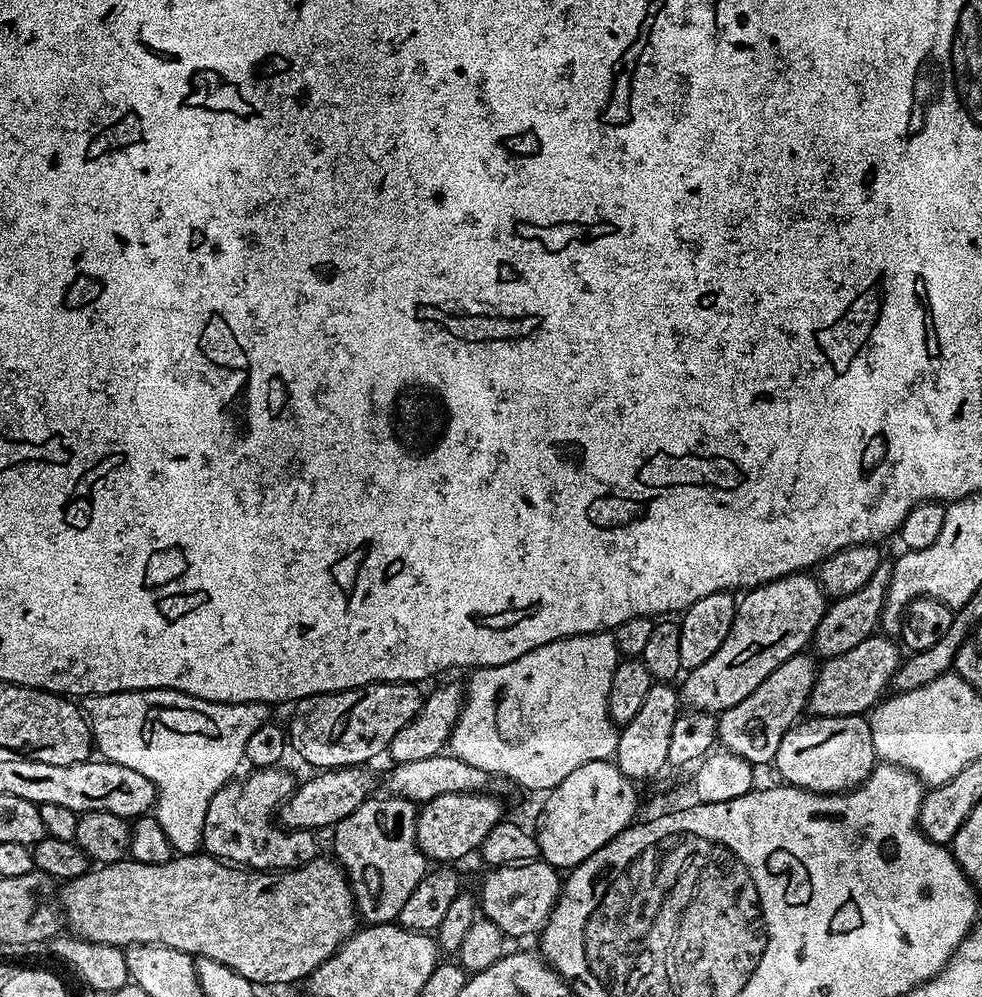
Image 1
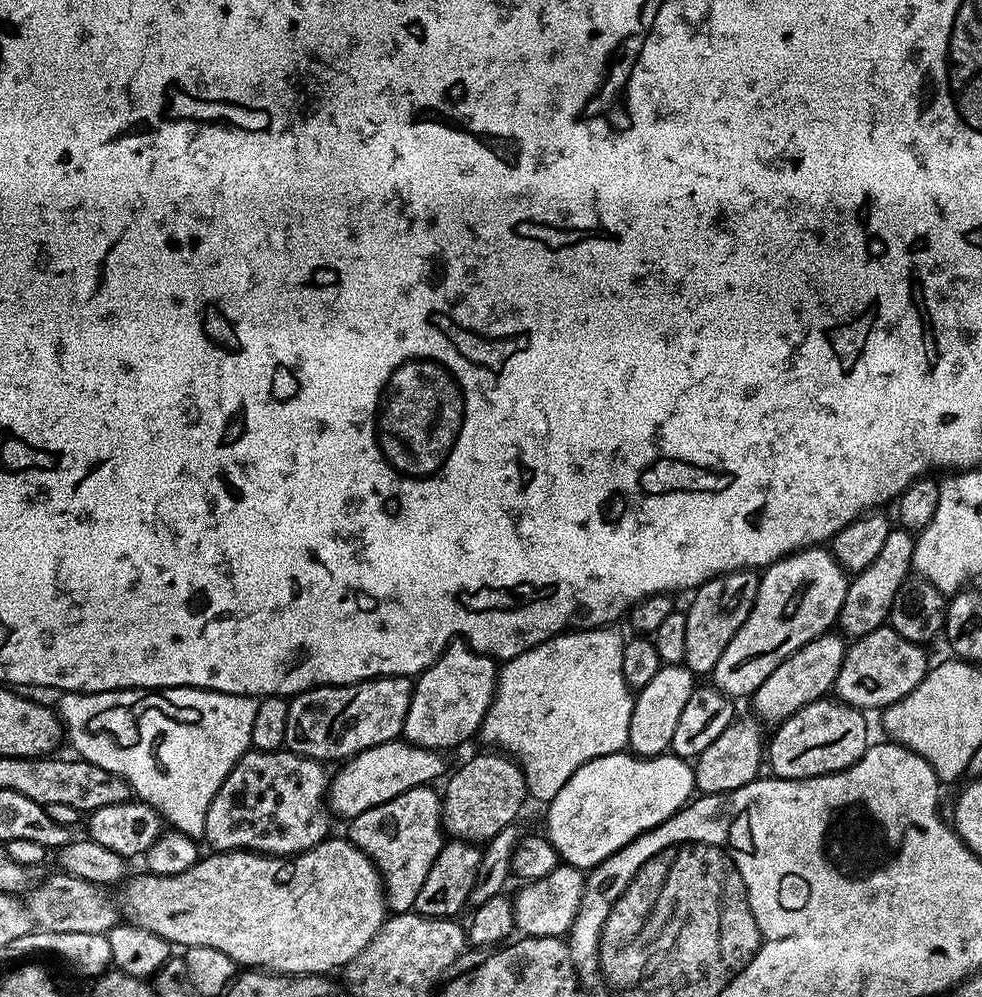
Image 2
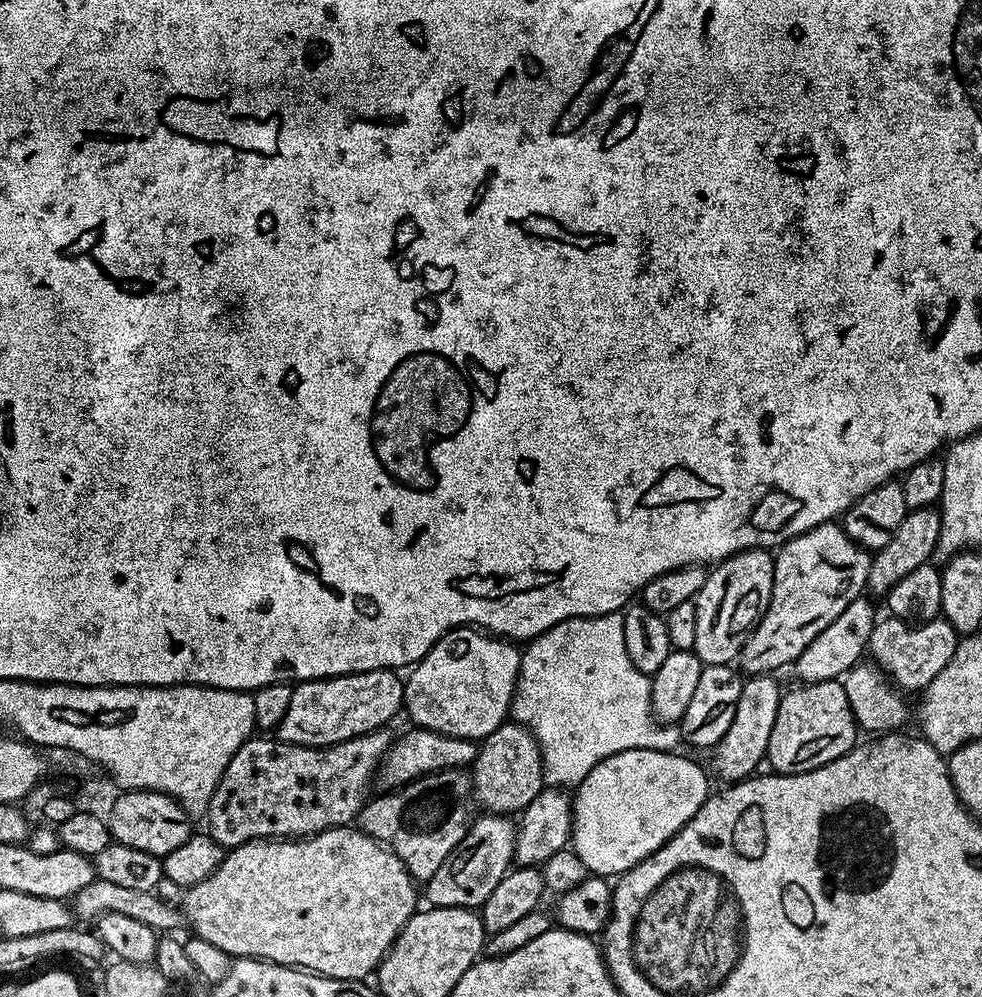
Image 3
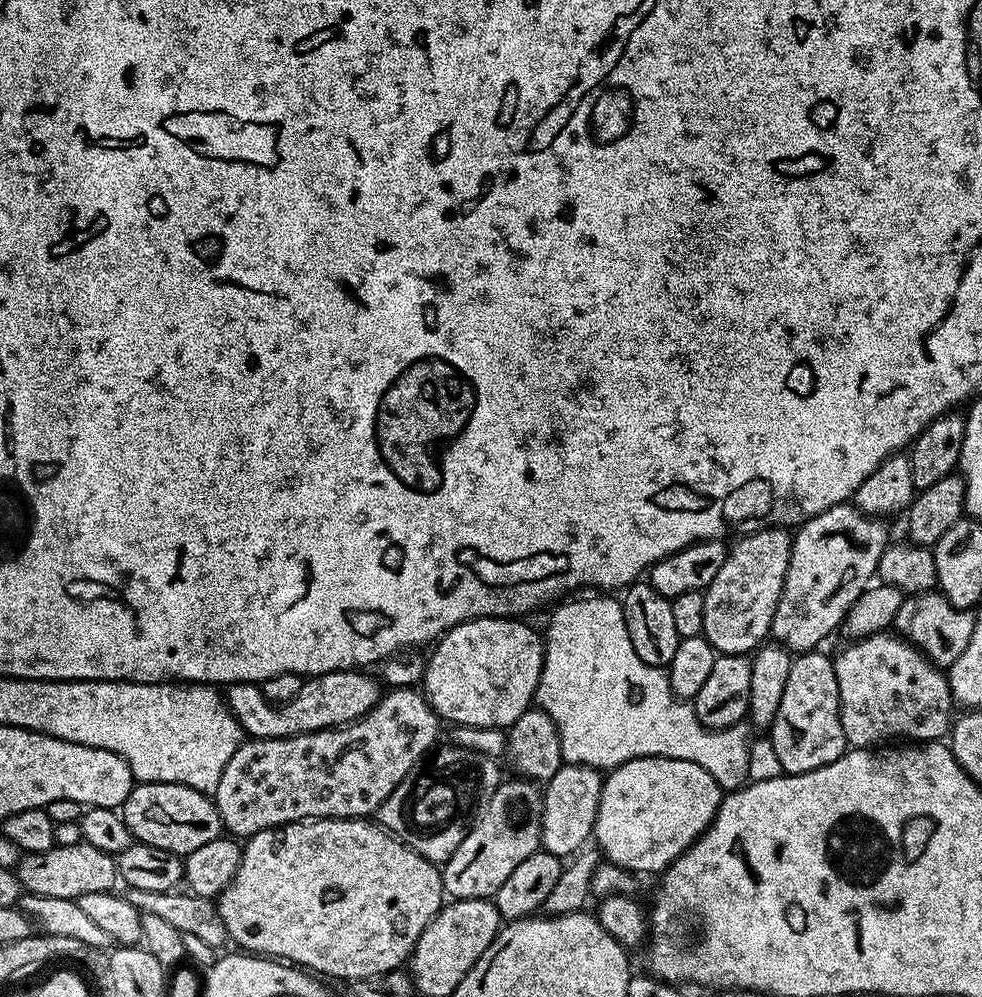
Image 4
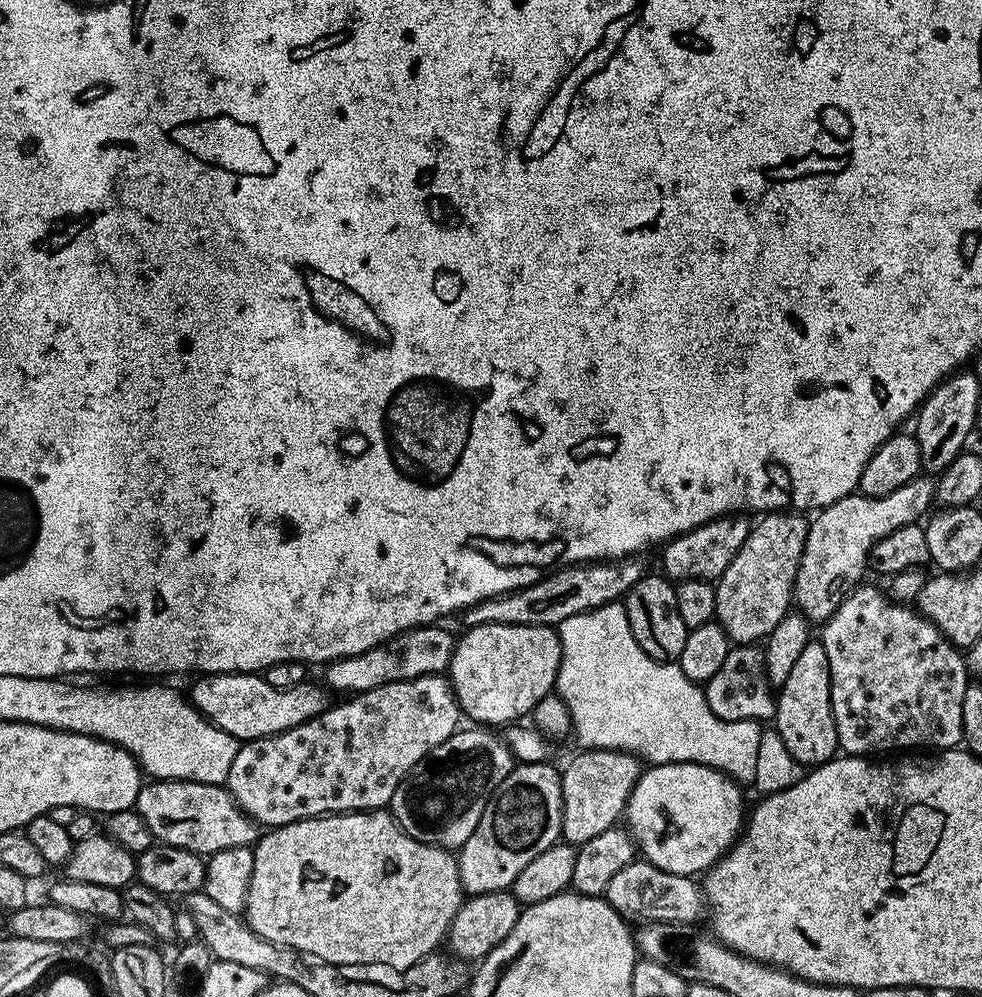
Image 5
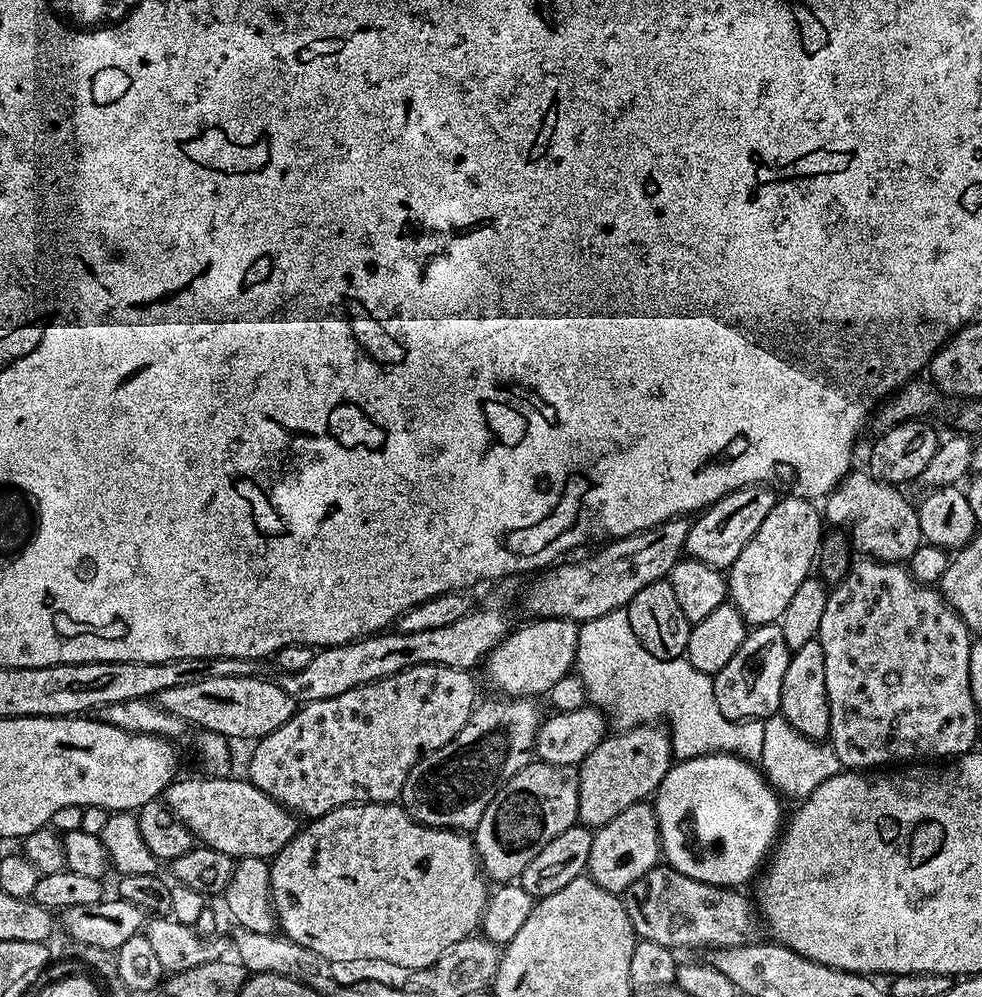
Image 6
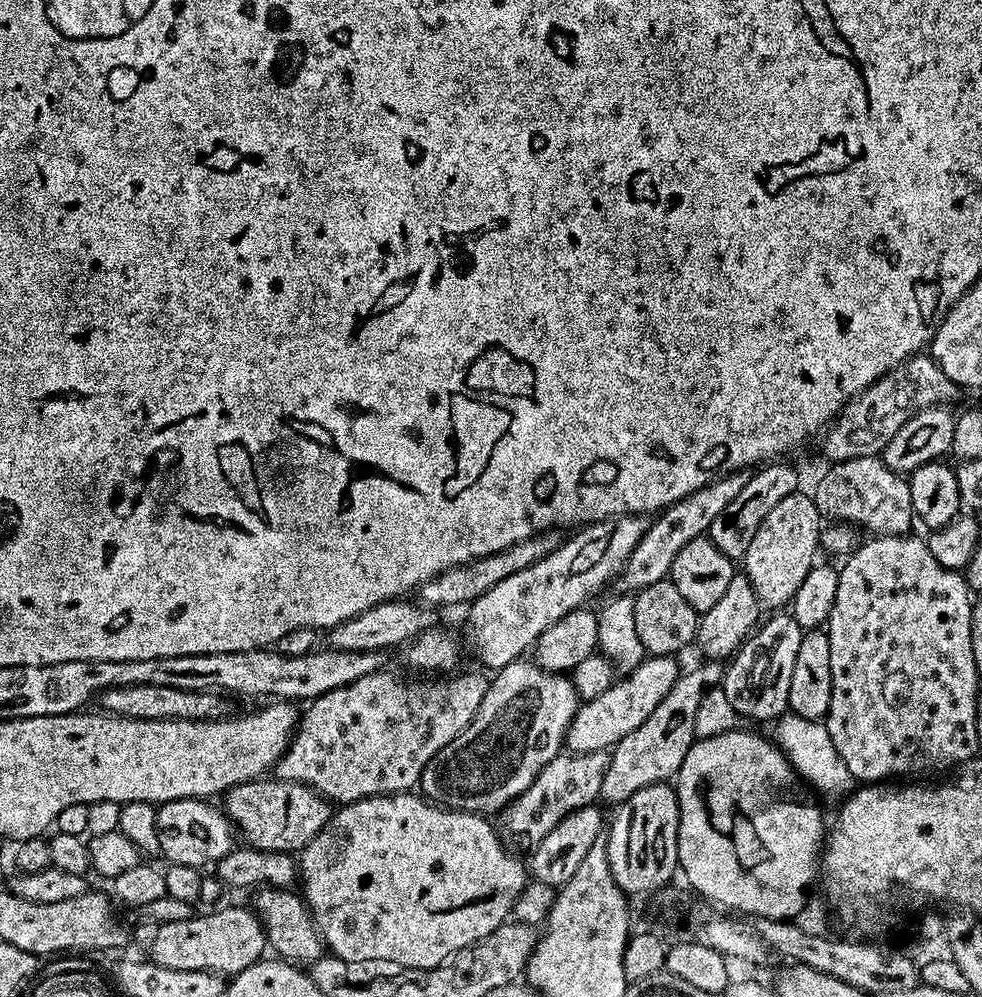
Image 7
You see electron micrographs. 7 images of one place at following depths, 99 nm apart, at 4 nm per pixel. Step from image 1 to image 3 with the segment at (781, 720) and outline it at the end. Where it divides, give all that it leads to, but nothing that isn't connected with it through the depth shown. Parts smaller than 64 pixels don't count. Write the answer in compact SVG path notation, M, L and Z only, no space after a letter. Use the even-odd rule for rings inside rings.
M858 598L846 606L846 610L842 610L842 614L838 614L838 618L834 618L834 622L830 622L830 626L826 626L826 630L822 630L822 634L818 634L806 650L802 650L800 657L794 661L797 681L813 684L823 680L840 680L855 664L861 663L863 656L860 655L868 652L870 634L878 619L876 608L871 604L873 601L864 599Z

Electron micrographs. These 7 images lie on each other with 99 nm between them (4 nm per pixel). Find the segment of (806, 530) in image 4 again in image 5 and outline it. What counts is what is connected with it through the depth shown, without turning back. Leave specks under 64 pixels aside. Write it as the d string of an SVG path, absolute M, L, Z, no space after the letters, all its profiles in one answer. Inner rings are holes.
M921 474L906 482L906 486L898 486L894 494L881 497L853 494L828 508L819 509L815 513L816 521L813 519L809 523L806 546L796 575L794 604L799 612L810 622L831 618L849 592L865 579L864 571L869 571L872 547L886 538L886 534L923 521L929 515L928 507L933 507L935 495L935 479Z

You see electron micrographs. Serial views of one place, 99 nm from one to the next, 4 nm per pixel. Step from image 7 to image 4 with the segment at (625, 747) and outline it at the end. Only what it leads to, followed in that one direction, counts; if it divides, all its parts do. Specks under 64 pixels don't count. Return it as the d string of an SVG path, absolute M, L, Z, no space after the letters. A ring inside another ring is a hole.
M566 764L542 788L544 809L540 815L540 842L543 851L561 858L571 857L593 839L604 776L585 764Z

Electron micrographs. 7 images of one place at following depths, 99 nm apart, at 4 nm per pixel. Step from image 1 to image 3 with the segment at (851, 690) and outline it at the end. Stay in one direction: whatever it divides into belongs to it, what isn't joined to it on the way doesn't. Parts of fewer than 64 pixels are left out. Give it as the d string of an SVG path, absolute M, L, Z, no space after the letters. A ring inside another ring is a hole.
M891 614L877 619L874 630L870 634L868 652L871 663L875 664L885 677L905 693L923 693L924 689L942 674L946 662L954 658L954 650L958 643L958 633L950 622L943 618L927 620L924 624L910 624Z

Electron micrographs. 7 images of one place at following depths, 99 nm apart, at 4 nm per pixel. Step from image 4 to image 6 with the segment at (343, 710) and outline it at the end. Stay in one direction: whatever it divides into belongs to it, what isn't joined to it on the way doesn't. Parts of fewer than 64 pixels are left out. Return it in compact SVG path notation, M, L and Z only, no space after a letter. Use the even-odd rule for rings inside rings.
M259 674L251 676L223 676L206 678L202 682L190 682L186 686L173 686L154 697L162 710L174 714L185 725L197 724L197 729L222 734L229 741L249 740L255 742L266 734L278 730L296 712L298 701L290 698L279 683L263 680Z

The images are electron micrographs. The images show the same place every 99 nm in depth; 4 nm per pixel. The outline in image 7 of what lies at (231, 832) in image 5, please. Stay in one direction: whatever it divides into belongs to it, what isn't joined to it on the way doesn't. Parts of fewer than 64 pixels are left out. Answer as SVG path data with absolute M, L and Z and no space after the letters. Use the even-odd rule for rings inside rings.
M279 778L268 779L247 780L228 789L222 796L224 813L238 829L247 847L299 854L327 826L332 818L333 805L310 786Z

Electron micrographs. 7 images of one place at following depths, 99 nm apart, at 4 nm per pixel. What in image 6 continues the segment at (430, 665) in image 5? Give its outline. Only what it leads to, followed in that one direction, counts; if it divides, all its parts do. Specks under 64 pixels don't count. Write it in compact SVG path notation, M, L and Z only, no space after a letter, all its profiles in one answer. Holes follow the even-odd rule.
M477 607L466 618L458 618L451 626L442 626L439 630L421 630L414 634L406 634L395 630L385 630L379 634L363 636L361 640L354 640L351 644L339 644L333 648L322 648L316 651L311 660L298 674L280 676L278 683L290 698L294 698L301 705L315 700L334 698L338 694L346 694L346 690L354 690L363 684L378 682L382 678L390 678L394 674L406 671L407 668L422 666L423 664L441 664L447 668L475 669L475 664L485 659L489 652L498 647L500 641L510 632L508 616L500 608Z

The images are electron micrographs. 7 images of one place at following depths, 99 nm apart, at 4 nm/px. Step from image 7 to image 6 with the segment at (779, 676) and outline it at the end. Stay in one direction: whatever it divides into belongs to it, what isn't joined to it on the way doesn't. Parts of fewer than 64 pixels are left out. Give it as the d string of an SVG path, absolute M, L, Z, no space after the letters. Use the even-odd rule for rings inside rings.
M779 623L755 625L742 646L738 646L734 658L730 658L730 662L726 662L714 677L714 698L718 702L718 710L731 720L765 721L769 716L777 715L789 655Z

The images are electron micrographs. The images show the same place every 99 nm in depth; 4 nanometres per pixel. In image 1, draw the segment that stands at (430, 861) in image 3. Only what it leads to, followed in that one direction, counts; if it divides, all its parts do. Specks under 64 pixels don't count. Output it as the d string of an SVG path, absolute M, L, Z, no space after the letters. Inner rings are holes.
M378 796L364 800L362 806L354 810L354 814L342 818L342 822L334 825L334 831L331 833L332 848L336 851L335 859L348 878L352 902L356 905L359 919L368 924L390 924L399 917L402 906L406 906L406 898L414 894L414 886L418 886L424 873L429 871L430 861L427 856L420 853L420 847L416 844L417 805L397 796Z

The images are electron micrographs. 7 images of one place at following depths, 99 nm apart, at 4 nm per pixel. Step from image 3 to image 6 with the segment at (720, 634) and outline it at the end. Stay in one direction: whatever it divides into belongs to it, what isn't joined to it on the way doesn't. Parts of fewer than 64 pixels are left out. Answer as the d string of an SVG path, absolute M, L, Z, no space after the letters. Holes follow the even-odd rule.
M791 494L777 499L770 514L766 514L766 522L758 526L758 534L754 534L746 550L738 554L726 572L728 600L744 615L745 624L755 626L779 621L782 610L786 610L798 586L813 575L822 548L820 539L824 536L824 528L826 524L821 509L813 501Z

